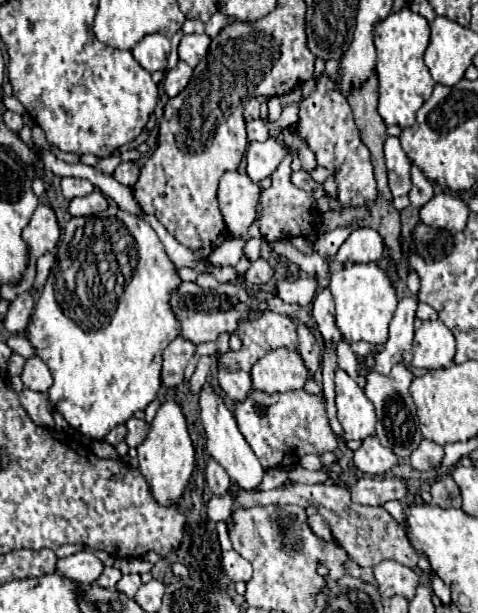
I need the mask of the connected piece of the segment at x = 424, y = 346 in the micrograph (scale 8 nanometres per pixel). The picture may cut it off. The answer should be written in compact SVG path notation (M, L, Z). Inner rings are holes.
M424 321L414 333L412 367L440 369L454 363L454 335L442 321Z

